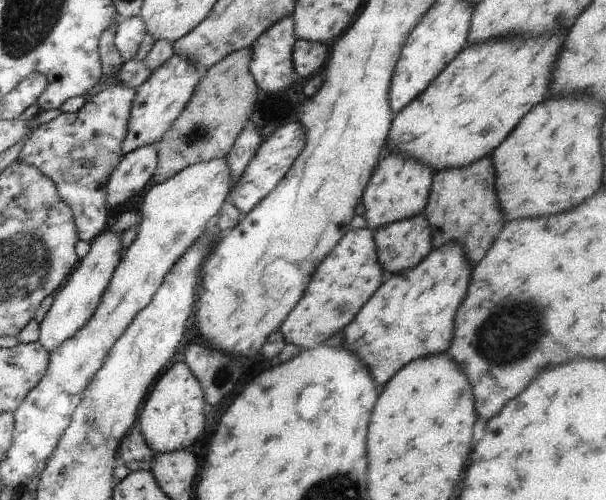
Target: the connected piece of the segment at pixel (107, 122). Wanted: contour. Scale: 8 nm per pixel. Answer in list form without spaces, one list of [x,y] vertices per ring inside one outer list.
[[[113,83],[93,96],[81,110],[61,113],[55,120],[35,127],[19,154],[19,160],[36,166],[53,182],[61,198],[73,208],[81,240],[91,244],[109,226],[107,190],[123,154],[123,142],[129,129],[129,118],[137,89]]]

